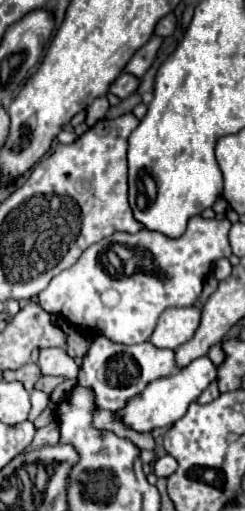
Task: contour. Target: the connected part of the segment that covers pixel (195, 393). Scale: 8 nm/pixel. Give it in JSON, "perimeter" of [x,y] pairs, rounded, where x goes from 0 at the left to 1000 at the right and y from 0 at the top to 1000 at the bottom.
{"perimeter":[[[816,699],[784,706],[767,718],[727,722],[710,734],[612,750],[571,773],[522,781],[514,796],[473,804],[473,820],[498,824],[522,840],[547,840],[563,847],[612,847],[629,840],[686,836],[751,812],[751,804],[767,800],[767,789],[816,777],[816,769],[849,757],[849,750],[882,742],[882,730],[890,730],[890,718],[849,699]]]}

